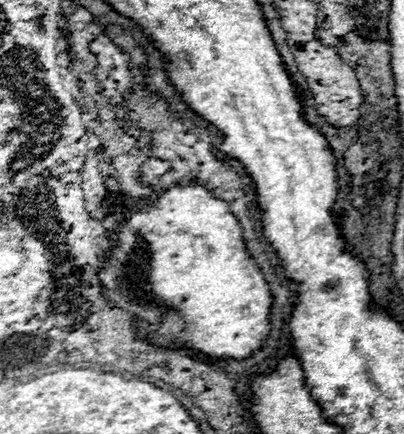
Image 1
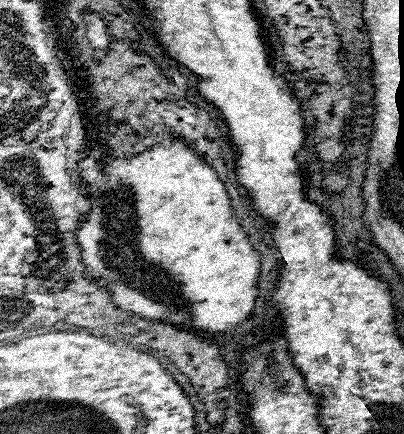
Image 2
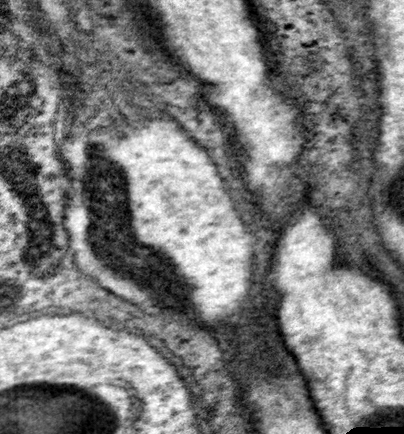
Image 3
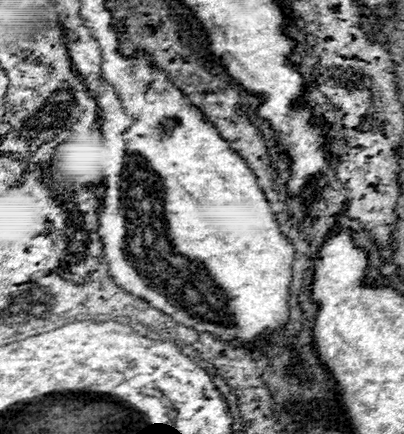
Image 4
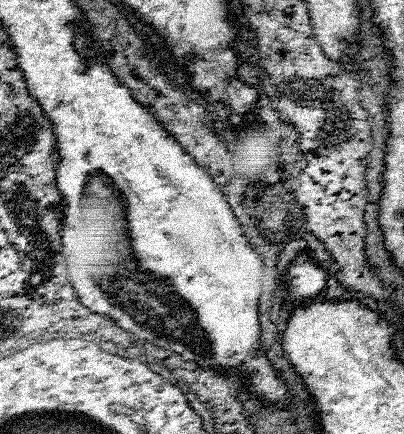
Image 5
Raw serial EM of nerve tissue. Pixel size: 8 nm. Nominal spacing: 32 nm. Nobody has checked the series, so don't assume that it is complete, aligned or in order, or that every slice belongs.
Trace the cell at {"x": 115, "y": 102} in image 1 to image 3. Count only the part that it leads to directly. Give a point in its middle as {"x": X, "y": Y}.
{"x": 82, "y": 16}

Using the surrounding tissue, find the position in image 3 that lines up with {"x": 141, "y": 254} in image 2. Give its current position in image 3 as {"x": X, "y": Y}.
{"x": 132, "y": 238}

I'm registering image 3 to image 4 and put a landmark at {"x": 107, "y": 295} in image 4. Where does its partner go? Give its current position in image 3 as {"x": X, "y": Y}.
{"x": 72, "y": 287}

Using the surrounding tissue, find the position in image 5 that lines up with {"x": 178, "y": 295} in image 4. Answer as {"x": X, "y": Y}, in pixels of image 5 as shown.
{"x": 145, "y": 312}

